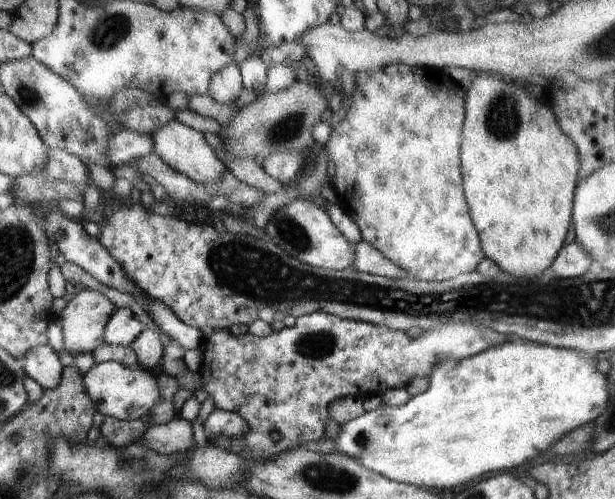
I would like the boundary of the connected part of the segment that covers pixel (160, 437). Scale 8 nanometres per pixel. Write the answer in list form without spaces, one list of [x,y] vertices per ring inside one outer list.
[[[177,415],[166,424],[148,425],[143,441],[129,445],[124,451],[134,455],[134,458],[144,459],[146,447],[167,455],[186,452],[195,445],[192,423]]]

